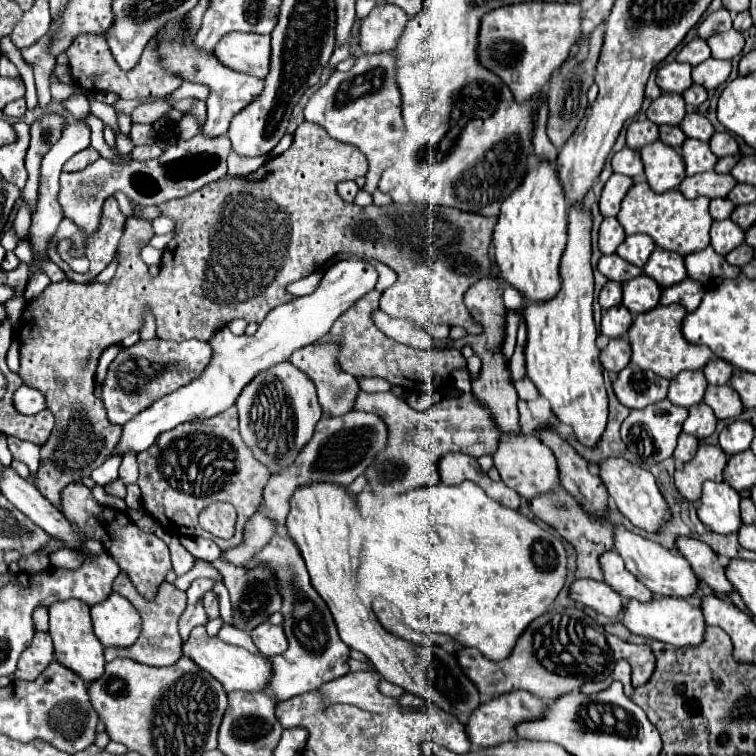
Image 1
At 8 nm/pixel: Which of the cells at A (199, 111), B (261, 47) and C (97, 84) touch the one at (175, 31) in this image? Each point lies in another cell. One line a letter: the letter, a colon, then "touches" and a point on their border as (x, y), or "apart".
A: touches (206, 114)
B: touches (236, 70)
C: touches (161, 65)

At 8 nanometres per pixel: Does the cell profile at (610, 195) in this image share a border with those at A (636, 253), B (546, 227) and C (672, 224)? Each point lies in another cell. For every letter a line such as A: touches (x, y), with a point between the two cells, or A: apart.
A: apart
B: apart
C: touches (623, 198)

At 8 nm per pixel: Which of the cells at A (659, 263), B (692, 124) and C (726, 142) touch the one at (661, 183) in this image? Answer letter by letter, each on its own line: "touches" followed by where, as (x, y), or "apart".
A: apart
B: apart
C: apart

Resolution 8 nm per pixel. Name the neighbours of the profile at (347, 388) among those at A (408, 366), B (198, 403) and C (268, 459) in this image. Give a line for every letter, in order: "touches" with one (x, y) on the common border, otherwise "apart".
A: touches (337, 358)
B: touches (300, 348)
C: touches (313, 384)

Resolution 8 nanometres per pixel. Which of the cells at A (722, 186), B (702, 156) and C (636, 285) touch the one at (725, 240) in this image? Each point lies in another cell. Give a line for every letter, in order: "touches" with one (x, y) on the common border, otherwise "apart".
A: apart
B: apart
C: apart

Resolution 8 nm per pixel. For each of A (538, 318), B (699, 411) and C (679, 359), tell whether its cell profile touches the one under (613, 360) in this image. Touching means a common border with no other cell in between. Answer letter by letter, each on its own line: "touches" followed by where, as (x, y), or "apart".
A: touches (599, 360)
B: apart
C: touches (630, 347)

